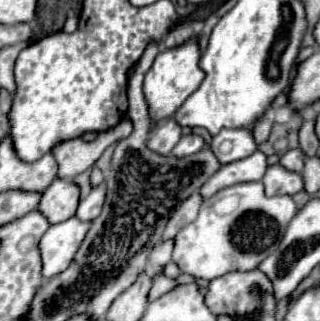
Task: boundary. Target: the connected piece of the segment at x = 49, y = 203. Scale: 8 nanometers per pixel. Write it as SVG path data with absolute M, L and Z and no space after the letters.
M56 178L50 188L46 188L42 202L40 202L40 212L52 222L64 222L76 214L78 208L78 198L80 198L80 188L74 182L68 182L64 178Z

